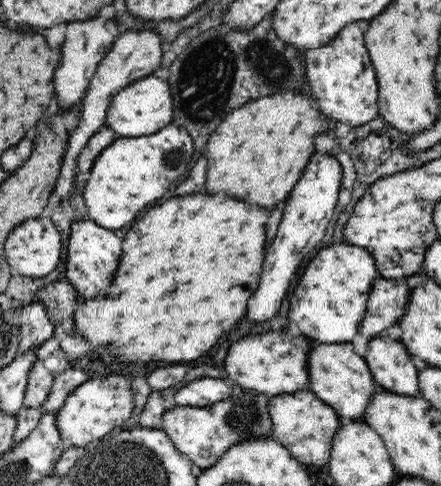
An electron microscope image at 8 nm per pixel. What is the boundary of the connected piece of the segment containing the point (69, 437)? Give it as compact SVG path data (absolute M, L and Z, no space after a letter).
M109 374L97 379L88 379L65 398L56 415L57 430L67 445L82 450L112 432L114 428L122 427L122 424L131 418L133 411L134 396L127 375Z

